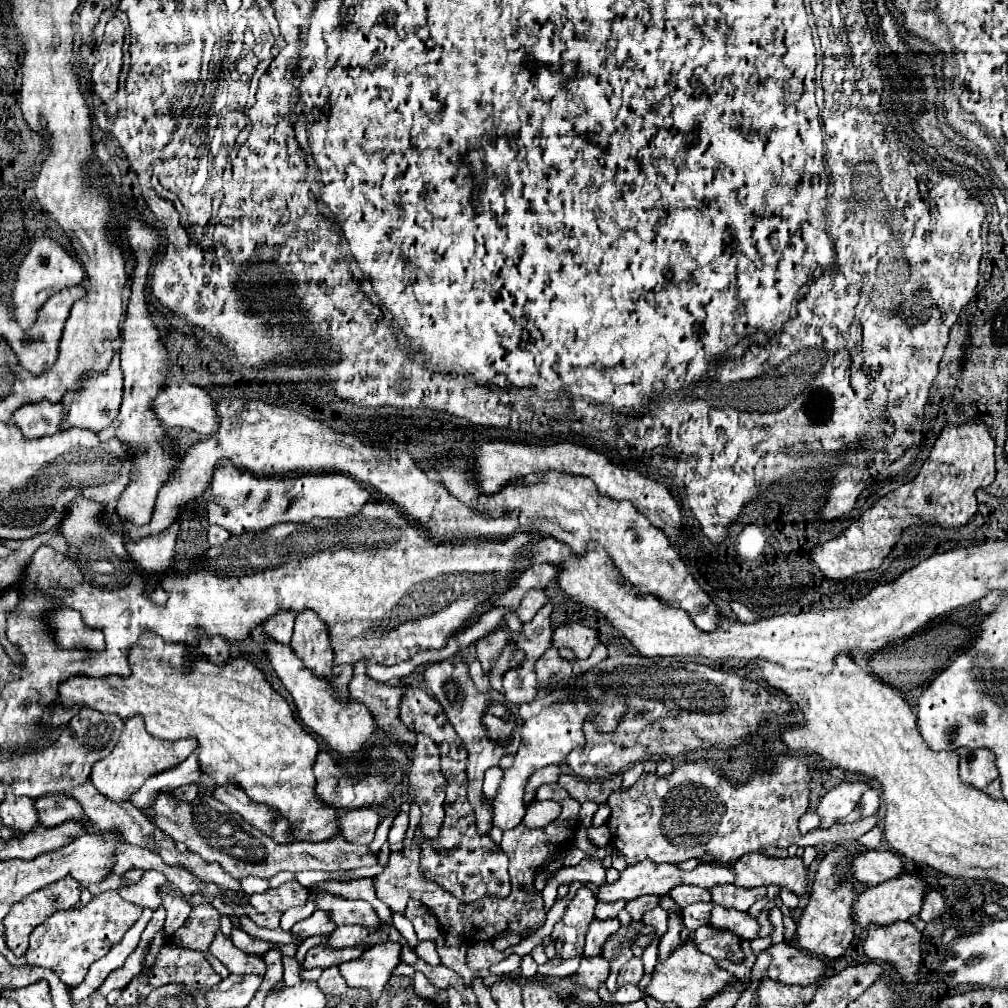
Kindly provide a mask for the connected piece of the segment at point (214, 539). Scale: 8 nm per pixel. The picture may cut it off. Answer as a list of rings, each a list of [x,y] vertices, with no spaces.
[[[209,526],[209,530],[207,530],[207,540],[209,540],[211,546],[223,544],[229,536],[231,536],[231,534],[227,534],[227,530],[221,528],[221,526]]]

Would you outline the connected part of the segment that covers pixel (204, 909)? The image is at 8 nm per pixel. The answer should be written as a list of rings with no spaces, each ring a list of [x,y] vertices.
[[[199,904],[193,906],[183,926],[183,934],[175,932],[171,940],[175,940],[175,944],[183,948],[207,952],[219,930],[221,930],[221,914],[211,904]]]

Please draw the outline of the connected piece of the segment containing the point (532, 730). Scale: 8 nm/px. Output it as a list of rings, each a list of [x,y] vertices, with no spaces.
[[[613,694],[605,702],[599,702],[599,700],[555,702],[555,704],[549,704],[547,708],[543,708],[533,718],[525,720],[523,730],[521,730],[519,750],[515,754],[513,764],[507,770],[503,770],[503,780],[501,780],[497,796],[493,800],[493,824],[501,830],[511,830],[511,828],[515,828],[515,824],[521,824],[521,820],[525,816],[523,796],[525,796],[525,786],[529,782],[529,776],[539,768],[563,762],[567,758],[567,754],[571,750],[575,750],[575,746],[583,748],[585,734],[581,728],[583,728],[585,720],[591,720],[599,732],[615,732],[617,724],[621,722],[621,718],[627,712],[629,712],[629,708],[627,708],[623,696]]]

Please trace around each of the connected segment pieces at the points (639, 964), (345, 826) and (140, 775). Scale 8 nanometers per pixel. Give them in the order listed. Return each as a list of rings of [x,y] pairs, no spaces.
[[[633,958],[633,960],[629,960],[625,966],[623,966],[623,970],[621,970],[621,974],[619,974],[619,978],[617,978],[617,988],[621,988],[621,986],[625,986],[625,984],[639,984],[639,980],[643,978],[643,960],[641,958]]]
[[[373,808],[351,810],[339,816],[339,832],[345,840],[353,844],[369,844],[373,840],[377,826],[379,826],[379,814]]]
[[[133,716],[125,722],[121,738],[117,742],[117,746],[113,748],[113,752],[99,760],[93,770],[91,770],[91,782],[97,788],[97,792],[101,792],[103,796],[121,802],[121,800],[129,800],[147,778],[165,772],[167,768],[175,768],[177,764],[181,764],[193,750],[197,748],[197,740],[195,738],[181,738],[181,740],[159,740],[153,738],[143,724],[141,716]]]

